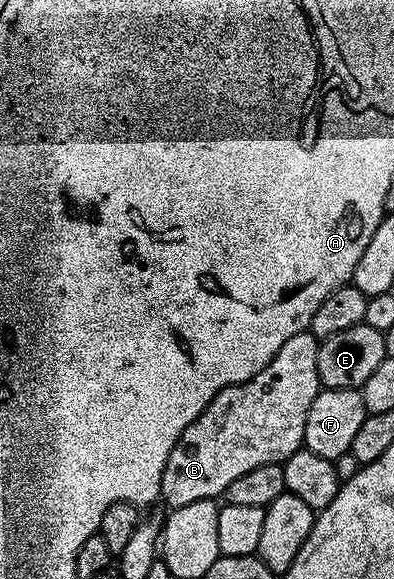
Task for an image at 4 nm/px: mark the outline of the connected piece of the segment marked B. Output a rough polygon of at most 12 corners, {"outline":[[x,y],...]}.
{"outline":[[300,331],[183,429],[163,469],[172,509],[302,450],[322,390]]}

